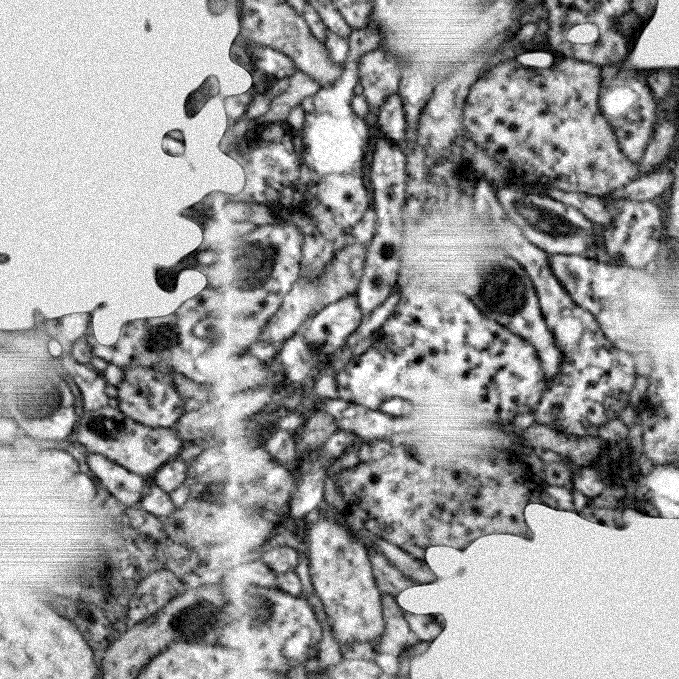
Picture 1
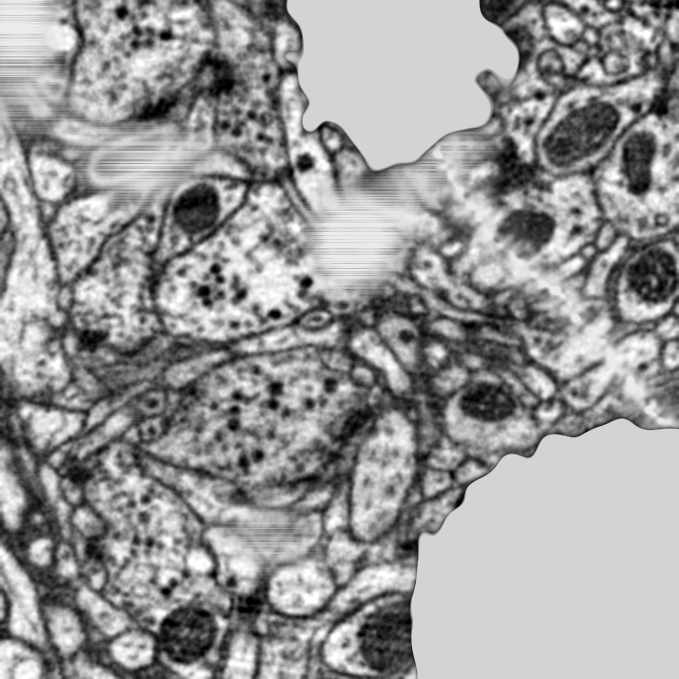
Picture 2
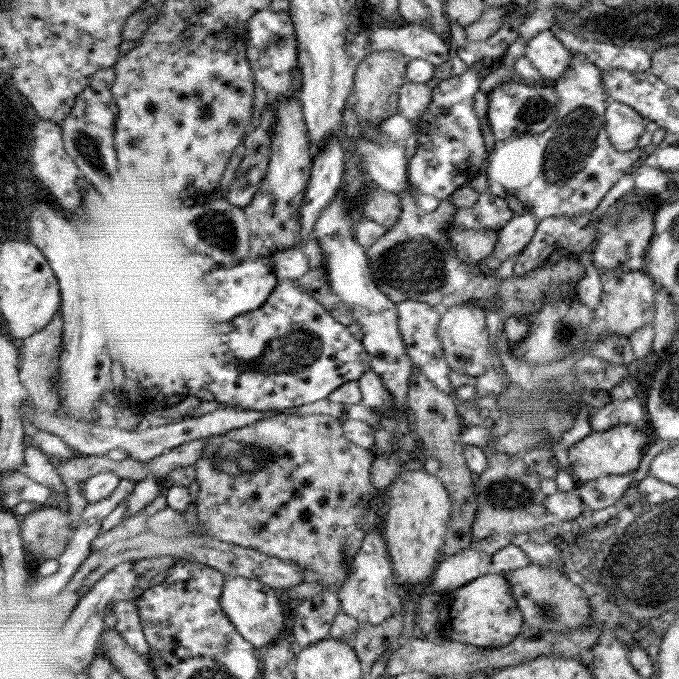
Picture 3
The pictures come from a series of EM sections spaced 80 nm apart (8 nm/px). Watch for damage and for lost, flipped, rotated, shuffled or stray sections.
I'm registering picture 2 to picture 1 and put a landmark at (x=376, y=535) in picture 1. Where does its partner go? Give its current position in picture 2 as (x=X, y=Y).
(x=343, y=444)

